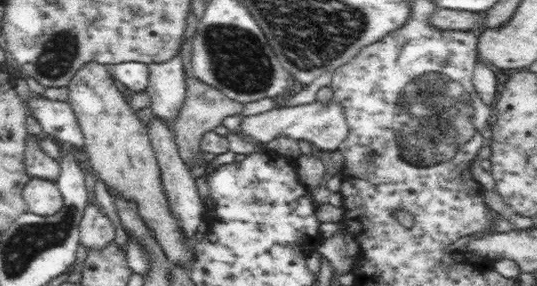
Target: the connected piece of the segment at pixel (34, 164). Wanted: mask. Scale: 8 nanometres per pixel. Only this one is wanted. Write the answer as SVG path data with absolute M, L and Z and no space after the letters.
M27 135L25 145L25 167L30 178L46 179L56 182L60 176L59 162L48 156L39 143L41 136Z

